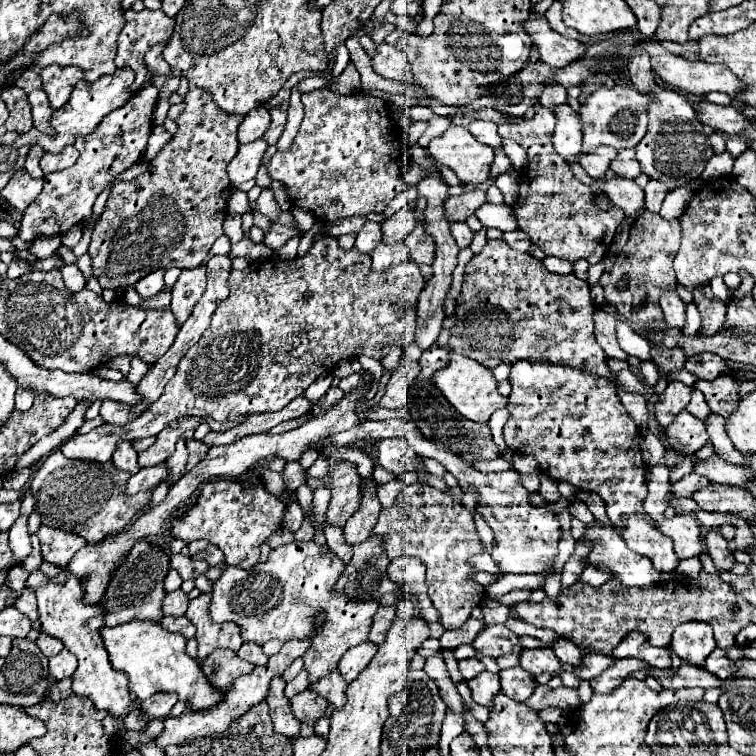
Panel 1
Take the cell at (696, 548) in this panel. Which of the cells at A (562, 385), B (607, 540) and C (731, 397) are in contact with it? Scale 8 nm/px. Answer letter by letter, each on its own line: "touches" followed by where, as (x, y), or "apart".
A: touches (667, 537)
B: apart
C: apart

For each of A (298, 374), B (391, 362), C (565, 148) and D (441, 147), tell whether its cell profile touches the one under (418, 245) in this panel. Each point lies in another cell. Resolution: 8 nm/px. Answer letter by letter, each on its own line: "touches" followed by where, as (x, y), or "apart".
A: touches (414, 261)
B: apart
C: apart
D: apart

